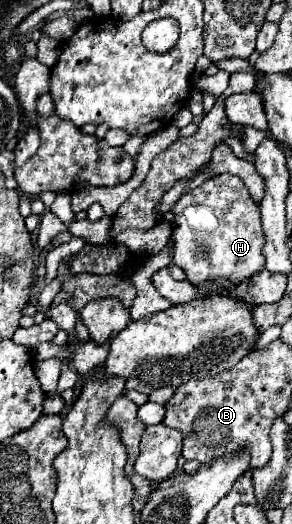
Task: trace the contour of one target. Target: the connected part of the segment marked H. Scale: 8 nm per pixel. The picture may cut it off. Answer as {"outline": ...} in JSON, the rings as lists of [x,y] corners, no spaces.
{"outline":[[[218,174],[202,186],[186,192],[172,208],[172,264],[186,272],[190,284],[202,282],[232,282],[240,284],[244,278],[264,268],[262,248],[266,244],[260,206],[252,200],[248,188],[238,176]]]}

